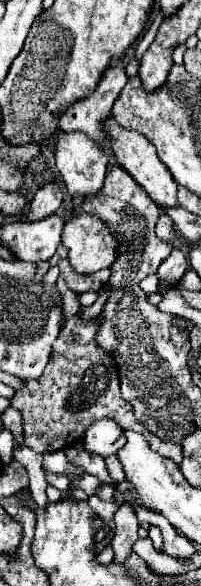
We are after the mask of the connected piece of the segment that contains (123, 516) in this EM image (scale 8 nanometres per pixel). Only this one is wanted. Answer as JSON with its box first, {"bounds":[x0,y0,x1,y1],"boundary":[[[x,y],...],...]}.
{"bounds":[111,501,139,563],"boundary":[[[127,501],[119,507],[119,511],[115,513],[115,525],[117,525],[117,531],[111,547],[115,549],[115,563],[121,563],[123,559],[129,557],[131,547],[137,541],[139,521],[135,513],[135,503]]]}

